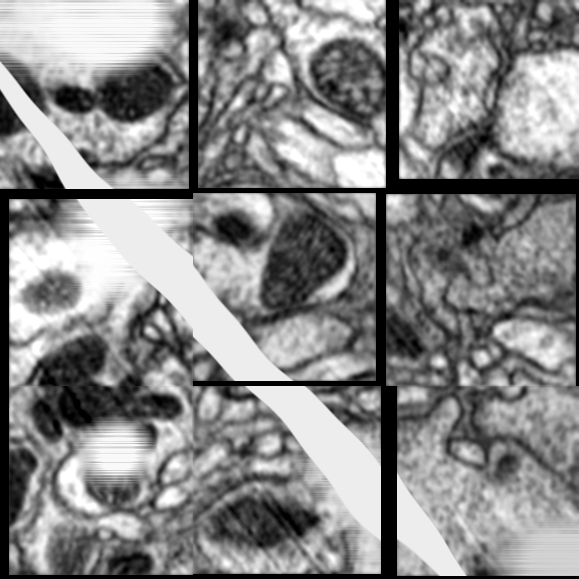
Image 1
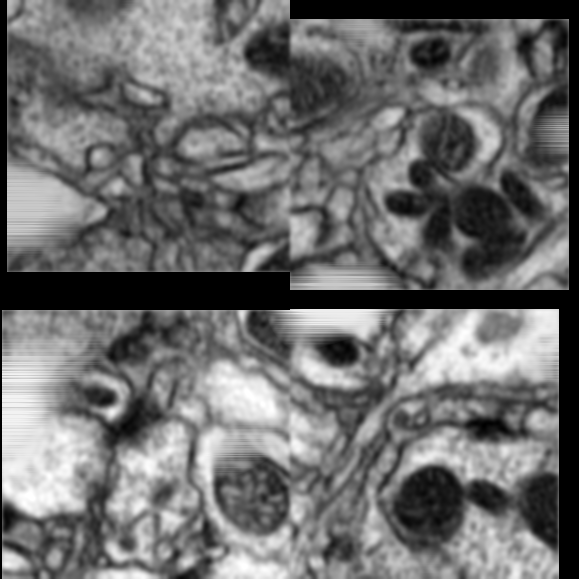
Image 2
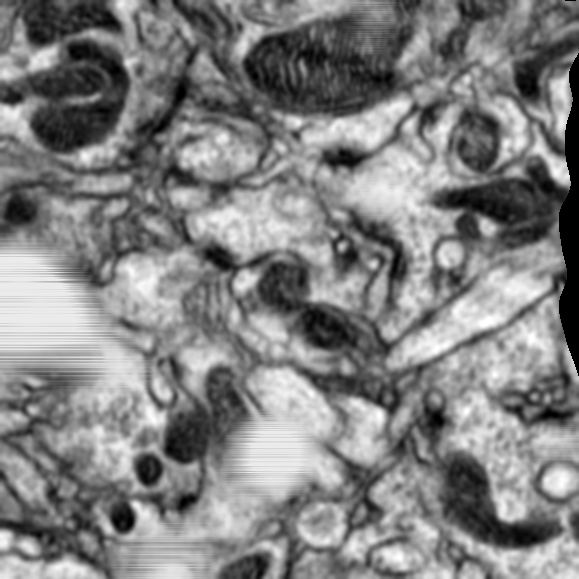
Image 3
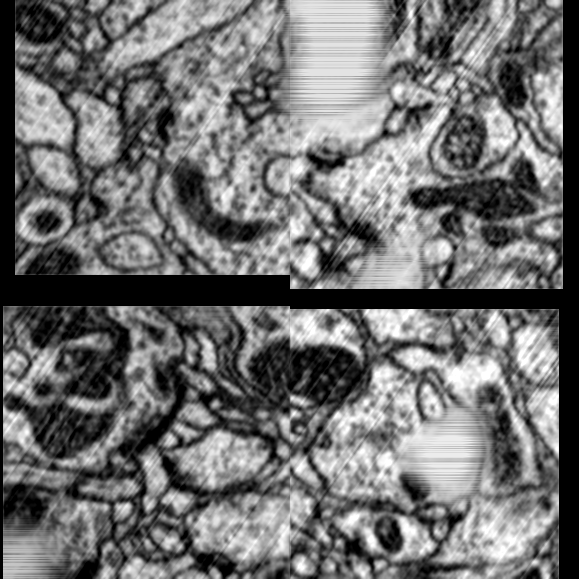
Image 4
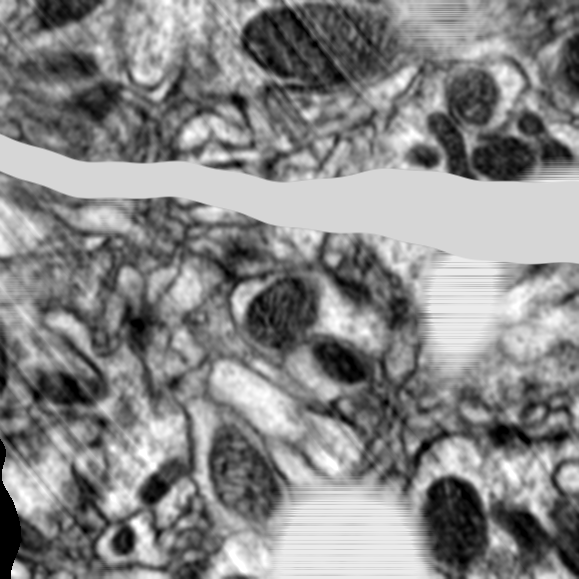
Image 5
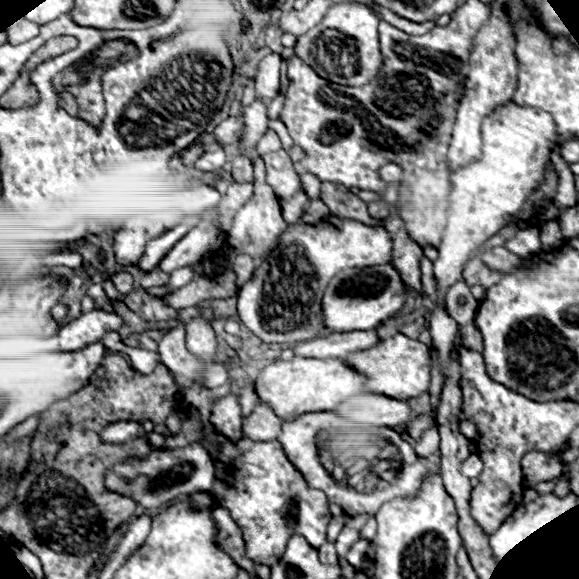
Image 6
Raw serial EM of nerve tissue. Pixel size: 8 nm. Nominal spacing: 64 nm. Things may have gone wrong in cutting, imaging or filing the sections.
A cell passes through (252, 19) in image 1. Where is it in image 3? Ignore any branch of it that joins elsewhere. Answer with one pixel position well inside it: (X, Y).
(323, 524)

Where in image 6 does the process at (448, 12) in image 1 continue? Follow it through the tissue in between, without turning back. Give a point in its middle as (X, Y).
(327, 554)

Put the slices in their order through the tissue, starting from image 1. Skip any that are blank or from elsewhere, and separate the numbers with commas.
1, 2, 6, 5, 3, 4

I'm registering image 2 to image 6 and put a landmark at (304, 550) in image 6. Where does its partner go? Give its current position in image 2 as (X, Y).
(151, 530)

